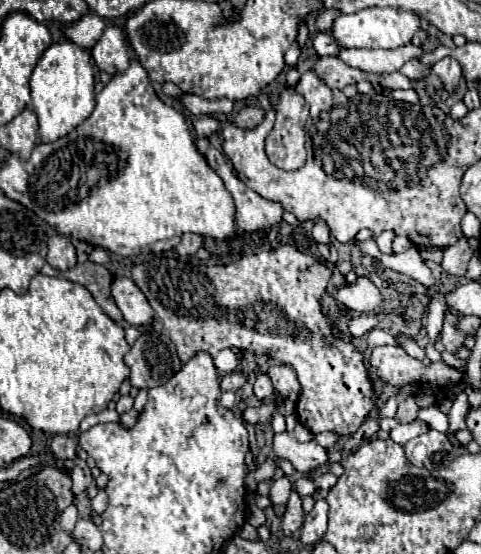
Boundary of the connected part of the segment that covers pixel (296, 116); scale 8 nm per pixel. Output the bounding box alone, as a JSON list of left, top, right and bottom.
[265,85,309,171]

